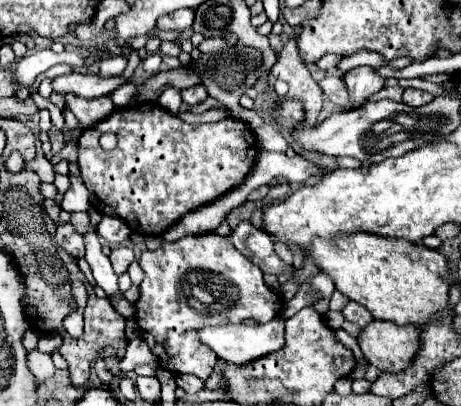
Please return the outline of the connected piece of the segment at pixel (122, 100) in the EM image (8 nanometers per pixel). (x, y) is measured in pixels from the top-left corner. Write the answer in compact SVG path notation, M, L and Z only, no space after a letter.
M131 82L119 86L119 88L111 94L111 100L113 100L113 104L115 104L117 108L135 104L135 100L137 100L137 86L133 86Z

